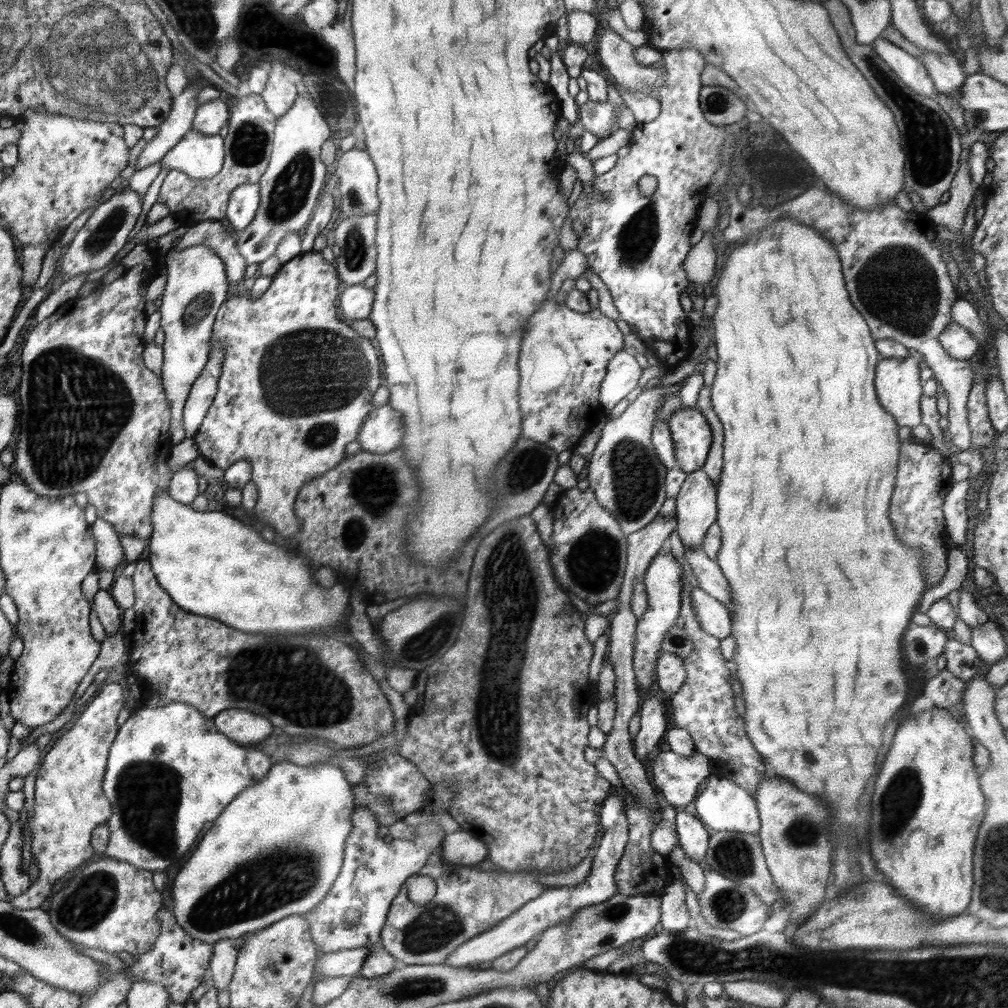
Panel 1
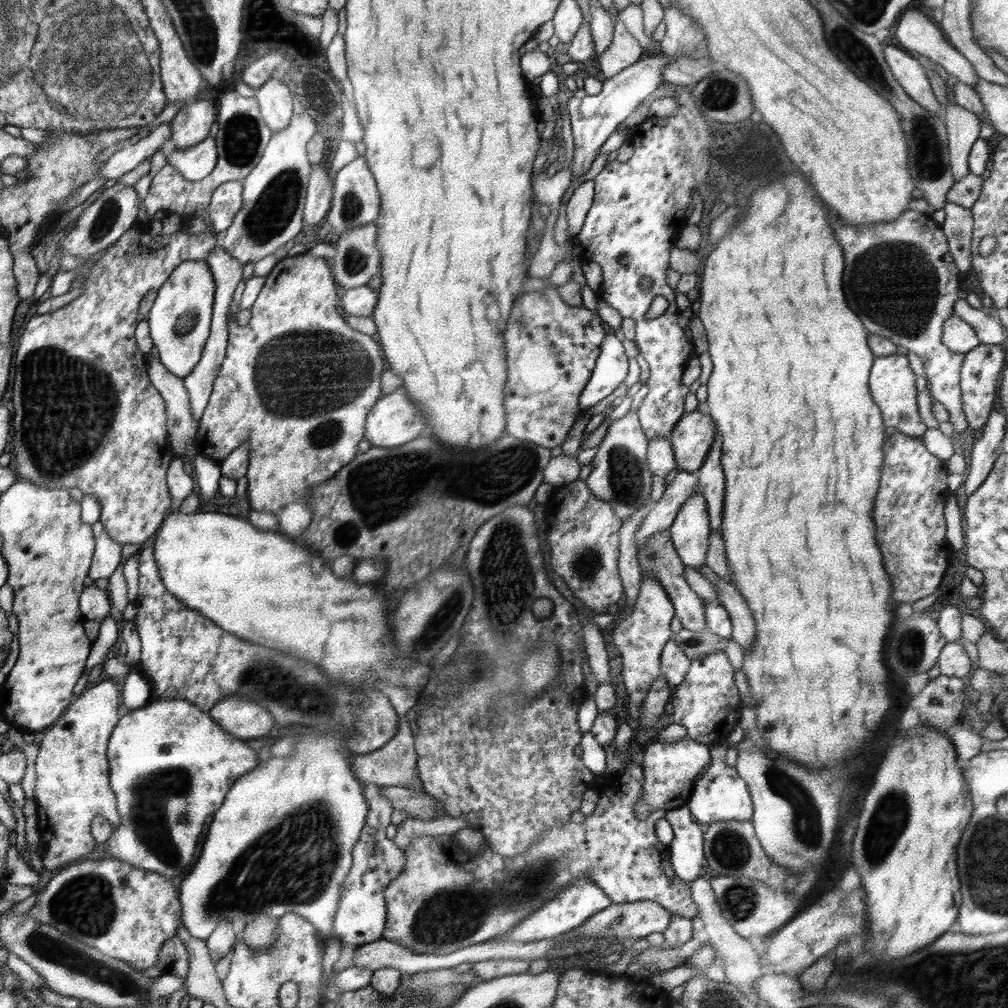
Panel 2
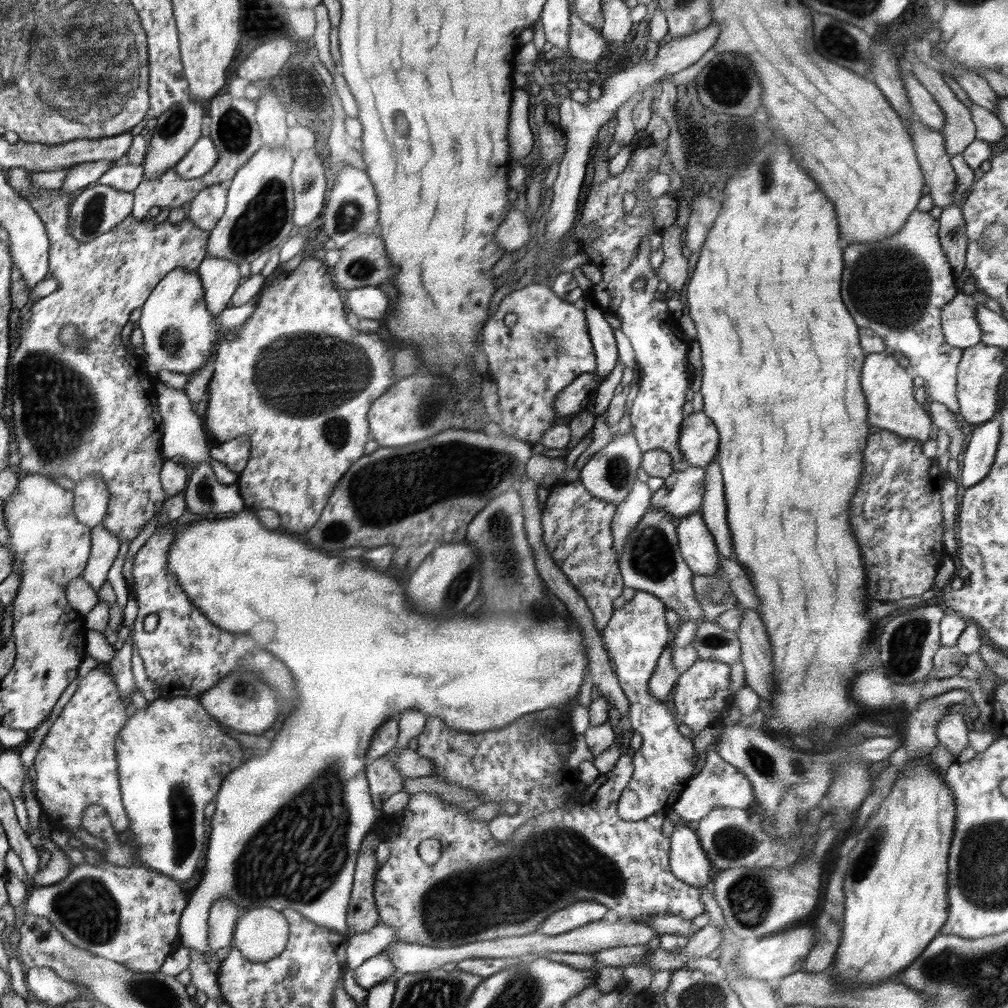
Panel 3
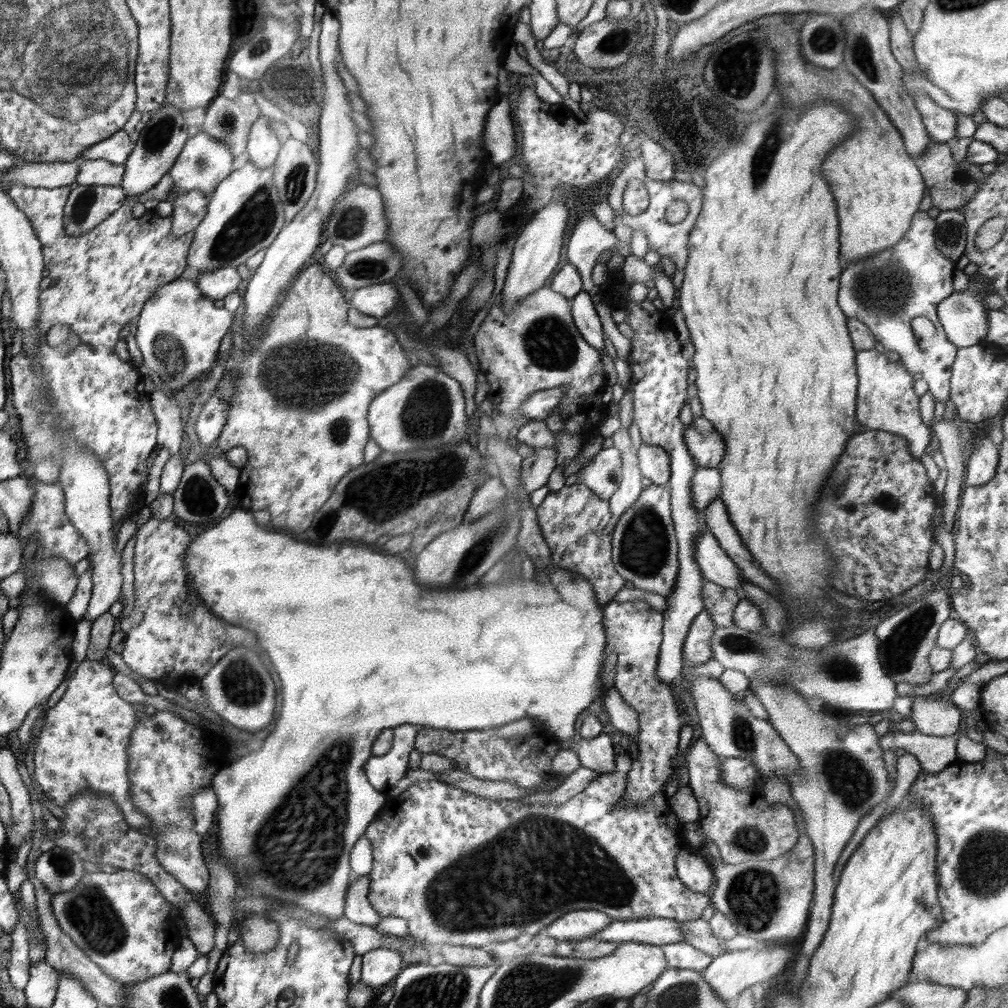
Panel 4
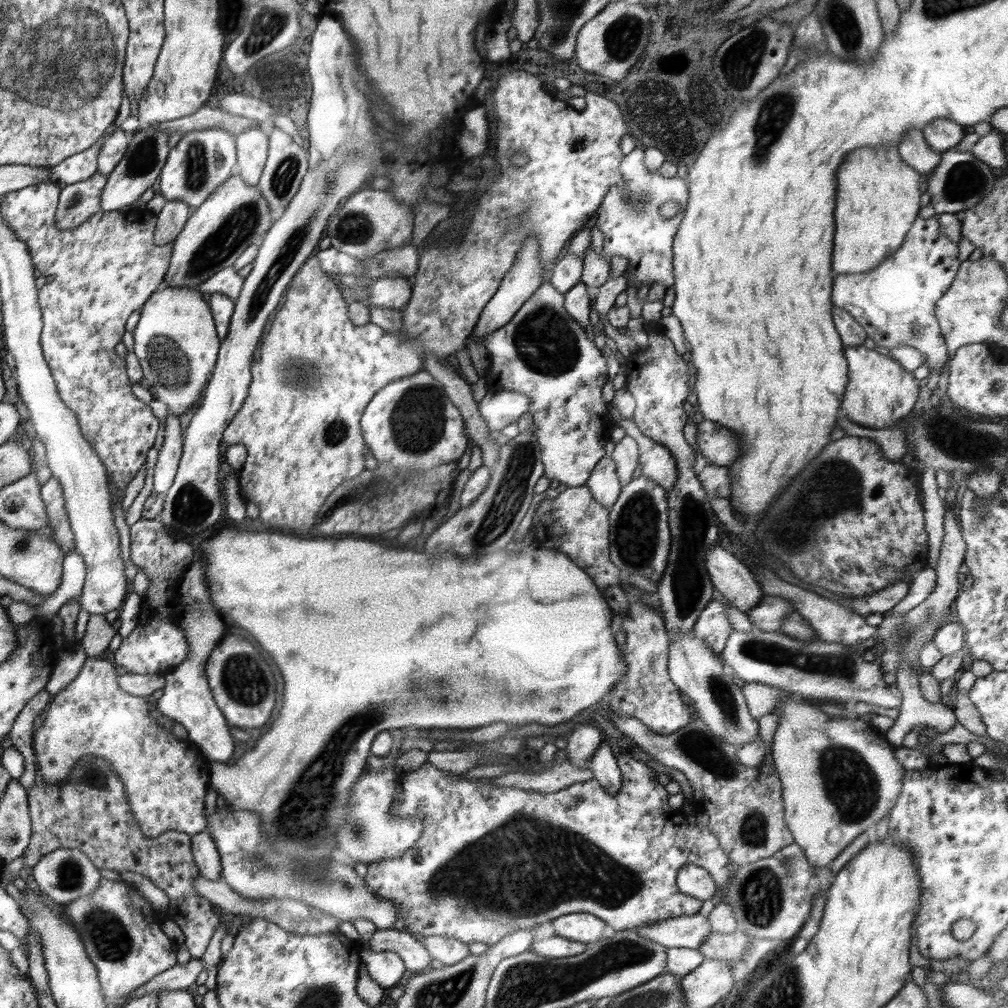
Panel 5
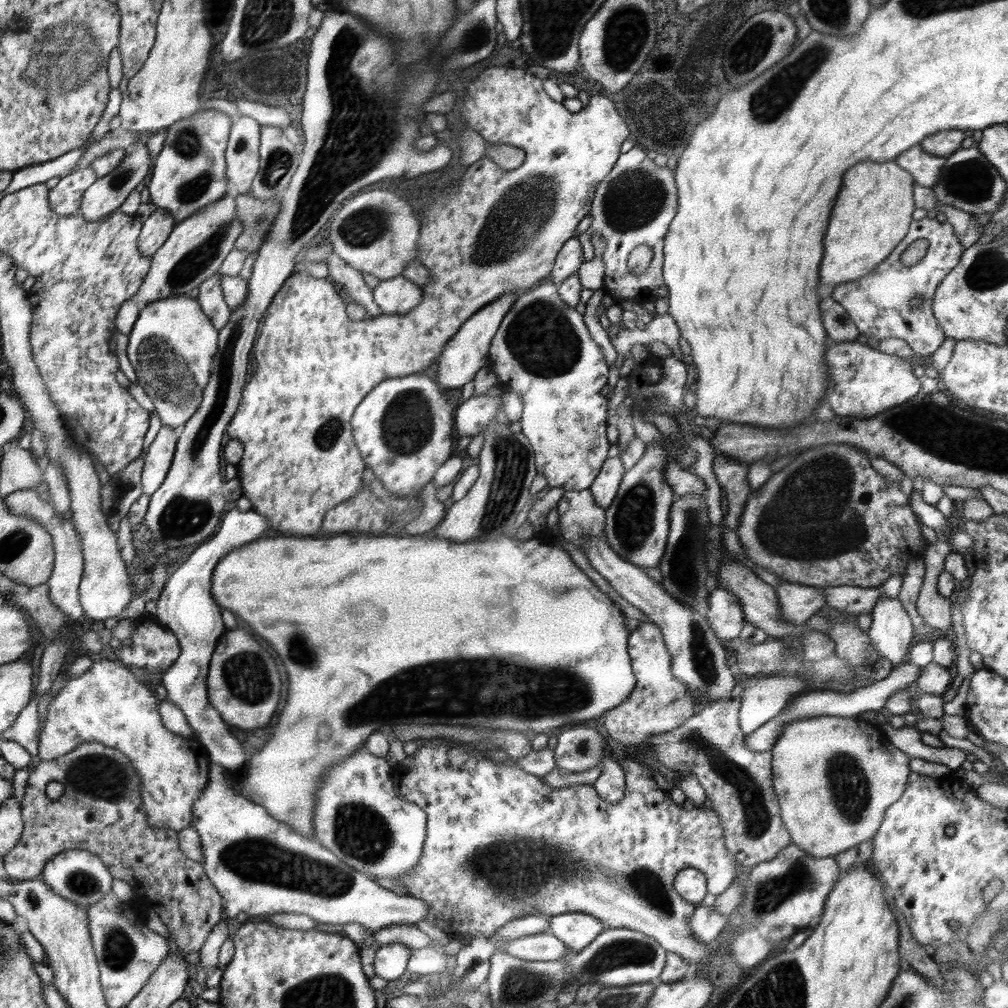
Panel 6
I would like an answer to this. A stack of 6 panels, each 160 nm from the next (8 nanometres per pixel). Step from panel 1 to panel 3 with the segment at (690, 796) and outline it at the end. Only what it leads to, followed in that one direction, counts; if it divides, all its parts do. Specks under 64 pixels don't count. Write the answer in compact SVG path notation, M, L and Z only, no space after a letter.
M636 591L631 600L617 604L607 625L600 631L603 645L614 663L619 685L628 697L630 726L643 738L640 749L632 757L634 770L630 782L620 795L617 811L624 821L639 822L659 810L671 808L684 790L698 759L693 738L678 731L671 704L649 693L649 680L658 659L669 643L671 632L664 616L665 604L653 594Z

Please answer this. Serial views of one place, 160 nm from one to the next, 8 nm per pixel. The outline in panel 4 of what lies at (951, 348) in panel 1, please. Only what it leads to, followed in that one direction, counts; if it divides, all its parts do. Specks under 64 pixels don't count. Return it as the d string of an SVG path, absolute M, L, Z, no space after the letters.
M978 278L970 279L969 291L954 291L937 304L937 317L947 340L956 348L967 348L981 343L989 329L989 308L984 307L986 293Z

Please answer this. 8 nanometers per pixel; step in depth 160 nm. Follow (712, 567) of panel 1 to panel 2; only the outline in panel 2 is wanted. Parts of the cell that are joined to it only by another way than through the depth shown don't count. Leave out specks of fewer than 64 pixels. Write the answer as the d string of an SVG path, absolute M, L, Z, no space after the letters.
M702 565L699 571L704 578L715 584L719 604L726 609L726 613L730 616L730 621L733 624L730 638L743 648L744 654L752 651L756 634L755 621L740 591L734 585L720 578L708 565Z

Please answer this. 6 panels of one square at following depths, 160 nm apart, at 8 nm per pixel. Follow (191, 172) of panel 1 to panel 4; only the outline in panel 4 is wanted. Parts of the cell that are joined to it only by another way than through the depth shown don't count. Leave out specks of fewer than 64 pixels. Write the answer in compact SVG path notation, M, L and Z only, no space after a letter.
M200 130L194 137L188 137L184 149L174 161L174 166L168 174L177 186L176 192L201 190L201 193L210 198L215 191L214 187L234 170L232 164L234 164L234 158L230 147Z

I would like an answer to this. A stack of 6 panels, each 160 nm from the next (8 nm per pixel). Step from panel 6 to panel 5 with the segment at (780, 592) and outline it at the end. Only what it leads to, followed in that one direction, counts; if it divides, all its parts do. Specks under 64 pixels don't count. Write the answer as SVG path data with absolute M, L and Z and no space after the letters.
M764 594L758 601L759 605L749 610L748 619L761 631L778 632L783 621L786 620L786 616L795 610L795 608L781 596Z

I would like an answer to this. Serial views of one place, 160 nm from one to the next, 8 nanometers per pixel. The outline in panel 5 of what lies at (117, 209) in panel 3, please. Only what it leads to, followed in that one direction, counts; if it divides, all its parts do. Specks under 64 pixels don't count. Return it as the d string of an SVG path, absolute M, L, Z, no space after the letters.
M97 172L88 180L62 185L55 214L60 230L80 226L101 210L100 199L108 177Z

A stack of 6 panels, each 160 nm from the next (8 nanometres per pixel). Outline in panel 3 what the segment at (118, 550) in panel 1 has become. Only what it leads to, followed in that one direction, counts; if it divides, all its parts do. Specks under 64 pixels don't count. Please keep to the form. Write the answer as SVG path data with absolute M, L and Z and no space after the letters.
M104 525L91 528L91 553L81 577L90 584L94 592L98 592L107 580L108 570L118 556L121 543Z

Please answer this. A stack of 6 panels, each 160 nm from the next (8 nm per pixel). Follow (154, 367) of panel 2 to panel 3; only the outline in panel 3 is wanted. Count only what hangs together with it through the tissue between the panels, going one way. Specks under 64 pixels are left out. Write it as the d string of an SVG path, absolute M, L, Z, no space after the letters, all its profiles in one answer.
M153 378L158 402L159 412L163 421L163 435L161 438L161 453L167 459L188 459L197 462L210 462L212 470L220 484L229 486L237 483L239 474L229 470L221 462L209 456L212 444L207 441L207 436L203 431L203 420L198 417L190 407L189 398L182 389L166 386L158 378Z

